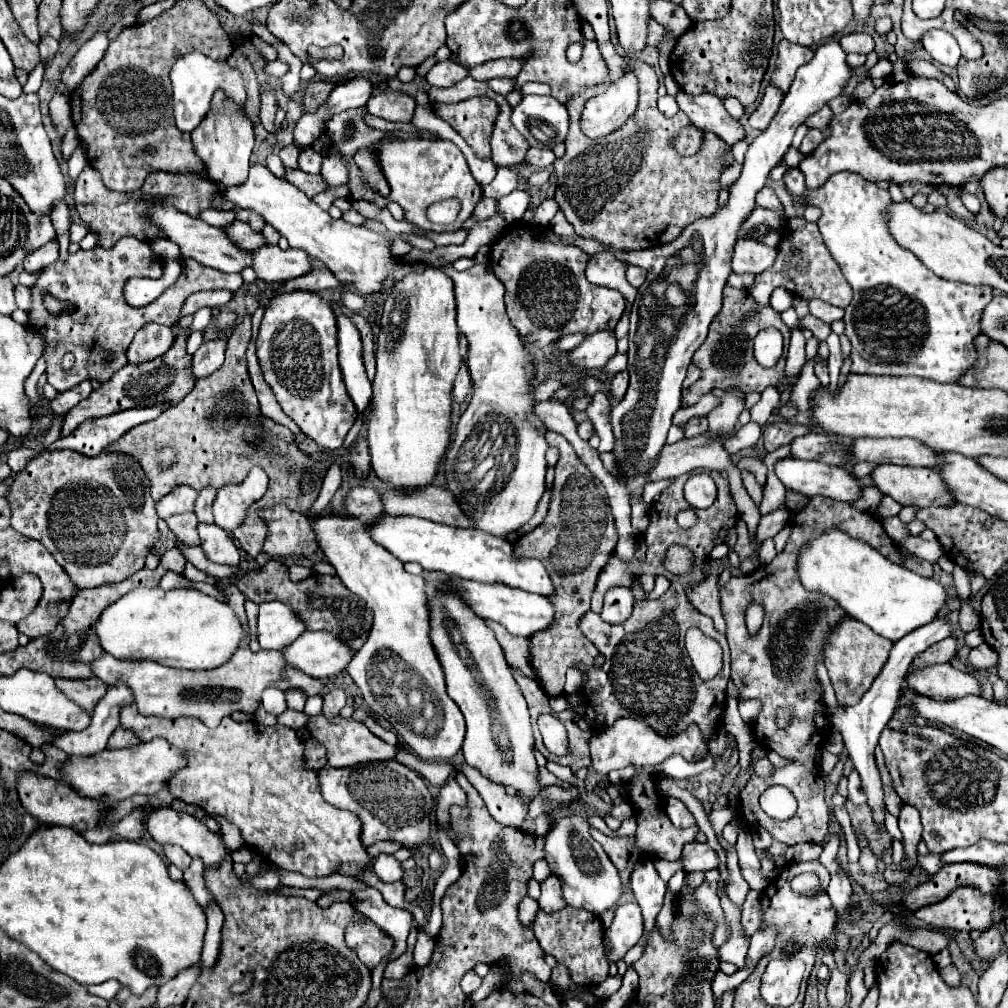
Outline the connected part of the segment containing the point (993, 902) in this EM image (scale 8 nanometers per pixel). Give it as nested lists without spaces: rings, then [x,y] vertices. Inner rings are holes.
[[[959,886],[937,904],[919,908],[913,916],[933,928],[951,930],[987,930],[991,912],[999,908],[997,892],[979,892],[979,888]]]

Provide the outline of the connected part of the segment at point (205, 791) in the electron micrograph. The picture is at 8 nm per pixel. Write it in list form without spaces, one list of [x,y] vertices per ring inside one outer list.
[[[127,704],[121,708],[119,726],[133,730],[141,742],[149,742],[161,736],[169,744],[183,750],[187,764],[167,782],[171,796],[203,808],[209,816],[221,816],[227,822],[235,824],[241,830],[245,846],[265,856],[265,860],[269,860],[271,864],[313,878],[329,876],[337,870],[339,864],[349,860],[355,860],[361,868],[367,868],[367,864],[371,862],[365,852],[365,846],[359,842],[359,818],[353,812],[339,810],[327,804],[319,790],[317,772],[303,768],[303,740],[297,738],[295,730],[281,724],[265,728],[257,722],[235,722],[231,716],[225,716],[221,724],[211,730],[195,718],[165,720],[159,716],[141,716],[135,704]]]

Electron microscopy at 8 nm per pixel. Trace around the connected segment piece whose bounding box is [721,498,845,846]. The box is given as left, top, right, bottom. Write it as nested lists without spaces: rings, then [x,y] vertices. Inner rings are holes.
[[[813,498],[805,510],[795,516],[793,528],[799,536],[789,534],[785,550],[777,554],[769,566],[761,566],[747,576],[731,576],[729,584],[721,588],[721,614],[727,622],[725,636],[731,648],[731,680],[739,690],[739,700],[745,702],[755,698],[761,702],[759,716],[753,722],[755,738],[769,750],[775,750],[791,760],[791,764],[777,770],[773,778],[753,776],[747,782],[747,786],[741,790],[741,816],[749,826],[759,824],[769,830],[773,838],[789,846],[799,842],[821,842],[827,836],[829,808],[825,802],[825,778],[813,762],[823,744],[823,734],[815,726],[815,720],[825,716],[825,704],[821,702],[821,692],[815,686],[815,660],[823,658],[823,640],[829,628],[837,624],[841,616],[845,616],[845,612],[837,608],[831,598],[809,594],[795,576],[799,546],[813,538]],[[751,602],[761,604],[765,610],[763,626],[757,634],[749,634],[745,624],[745,612]],[[779,706],[795,708],[795,718],[785,730],[777,730],[773,722]],[[773,784],[781,784],[793,792],[797,800],[797,812],[793,818],[773,820],[761,810],[759,796]]]

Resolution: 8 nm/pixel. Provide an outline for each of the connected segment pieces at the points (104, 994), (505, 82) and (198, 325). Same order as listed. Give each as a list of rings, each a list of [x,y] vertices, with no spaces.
[[[109,980],[109,982],[103,982],[103,984],[95,984],[95,986],[87,986],[87,990],[99,998],[105,998],[105,1000],[111,1000],[117,992],[119,992],[121,984],[117,980]]]
[[[495,78],[495,80],[489,80],[487,86],[497,92],[497,94],[509,94],[513,90],[513,80],[511,78]]]
[[[204,307],[198,310],[193,315],[193,322],[190,325],[189,335],[194,331],[205,329],[208,326],[211,319],[212,319],[211,308]]]

